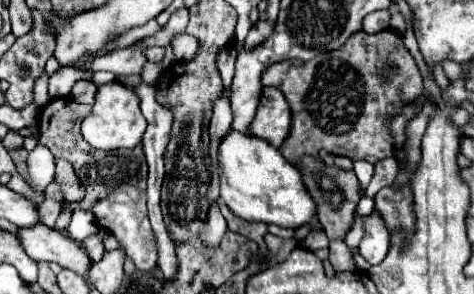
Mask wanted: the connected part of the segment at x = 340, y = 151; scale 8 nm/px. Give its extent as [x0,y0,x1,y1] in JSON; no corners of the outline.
[261,30,423,164]

